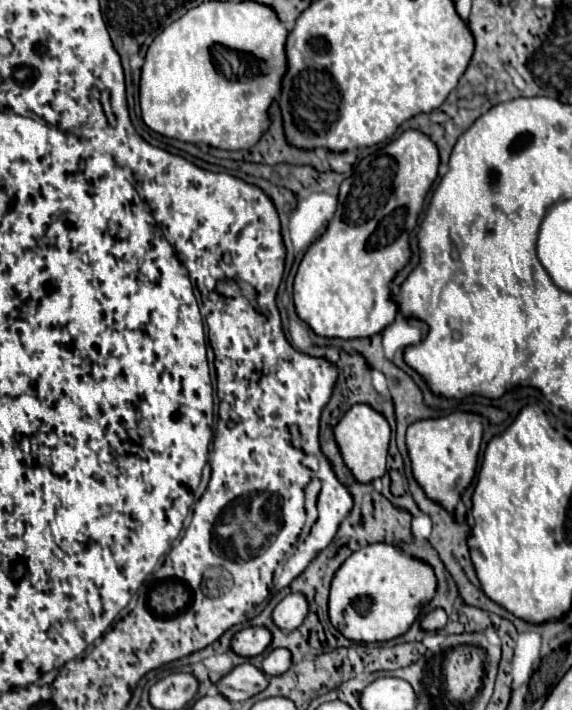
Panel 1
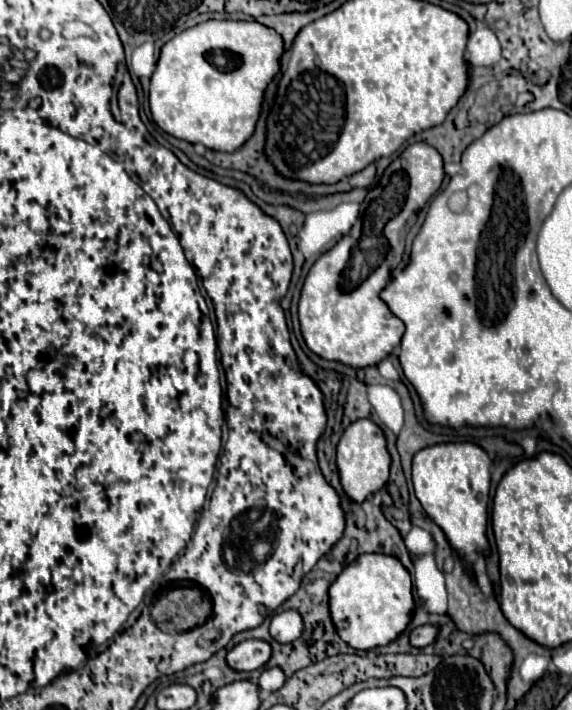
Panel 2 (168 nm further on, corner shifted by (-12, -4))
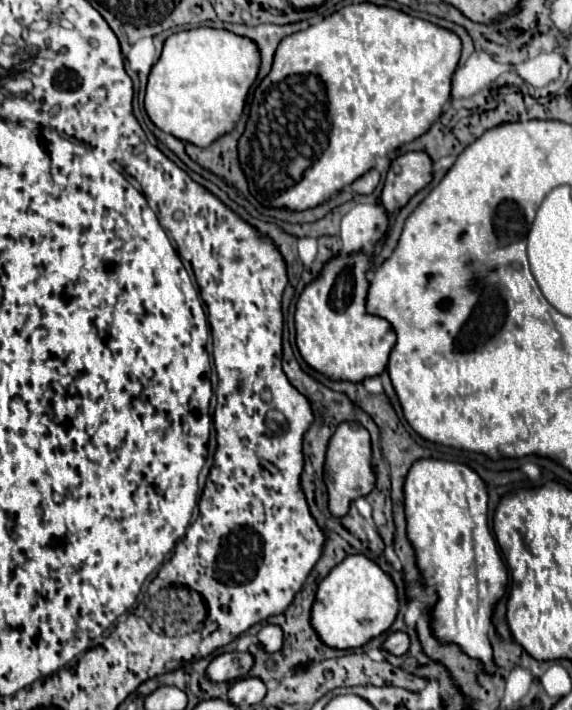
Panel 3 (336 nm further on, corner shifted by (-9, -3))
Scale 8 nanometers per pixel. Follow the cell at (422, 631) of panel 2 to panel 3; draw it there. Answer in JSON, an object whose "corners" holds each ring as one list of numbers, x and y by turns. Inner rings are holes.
{"corners":[[405,631,389,633,389,637,383,643,385,651,389,651,393,655,405,655,409,651,409,645,411,645,411,639,409,639,409,635]]}

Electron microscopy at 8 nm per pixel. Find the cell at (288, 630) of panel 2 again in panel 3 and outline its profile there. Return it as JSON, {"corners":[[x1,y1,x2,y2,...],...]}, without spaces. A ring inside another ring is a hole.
{"corners":[[265,625,265,627,259,631,257,639,259,639,259,643,263,645,265,651,275,653,275,651,281,649,281,643,283,643,283,631,281,631,281,627,277,627,277,625]]}

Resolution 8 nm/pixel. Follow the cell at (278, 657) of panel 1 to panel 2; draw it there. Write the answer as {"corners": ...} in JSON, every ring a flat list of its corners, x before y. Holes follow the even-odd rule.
{"corners":[[266,668,258,678,258,688,274,692,284,686,284,680,286,680,286,676,284,676,284,672,280,672,280,668]]}

